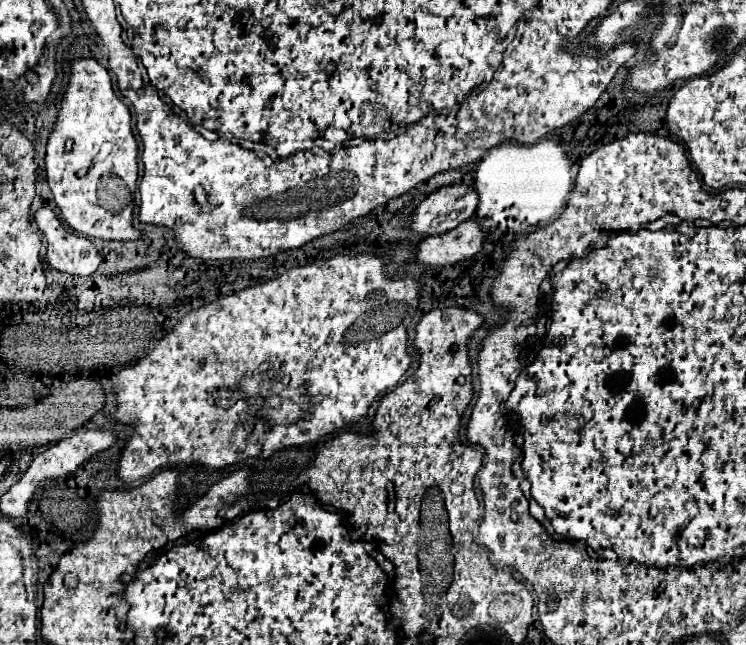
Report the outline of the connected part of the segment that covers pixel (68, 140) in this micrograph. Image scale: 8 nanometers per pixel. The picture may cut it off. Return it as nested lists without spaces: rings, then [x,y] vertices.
[[[76,59],[72,61],[70,71],[72,75],[62,97],[62,107],[46,145],[46,179],[52,189],[54,201],[64,221],[80,235],[114,241],[136,241],[142,235],[138,229],[132,227],[132,189],[134,181],[138,179],[138,145],[132,135],[130,111],[116,97],[108,71],[96,59]]]

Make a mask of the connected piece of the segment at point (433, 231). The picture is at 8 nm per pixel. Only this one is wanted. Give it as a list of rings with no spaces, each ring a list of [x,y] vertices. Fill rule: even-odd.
[[[446,185],[430,193],[412,213],[410,229],[424,235],[440,235],[470,219],[476,211],[478,195],[470,185]]]

